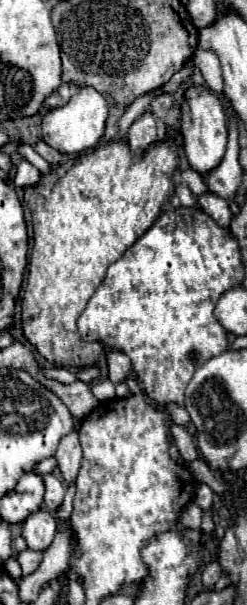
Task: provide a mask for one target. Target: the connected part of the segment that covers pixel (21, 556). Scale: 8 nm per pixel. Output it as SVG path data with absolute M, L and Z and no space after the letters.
M26 549L26 551L18 553L16 559L18 559L20 567L22 567L22 575L26 577L26 575L34 573L36 567L40 565L40 561L42 561L42 553L40 553L40 551L30 551L30 549Z

